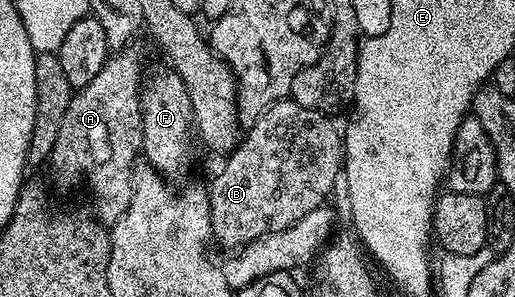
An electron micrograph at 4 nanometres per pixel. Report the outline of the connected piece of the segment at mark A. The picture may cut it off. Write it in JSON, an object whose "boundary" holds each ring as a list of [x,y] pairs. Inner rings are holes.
{"boundary":[[[135,47],[121,48],[109,55],[98,75],[85,88],[73,91],[50,161],[52,176],[62,187],[76,188],[88,180],[96,203],[95,219],[105,226],[115,224],[130,206],[132,173],[144,146],[140,113],[140,71],[144,64]]]}

